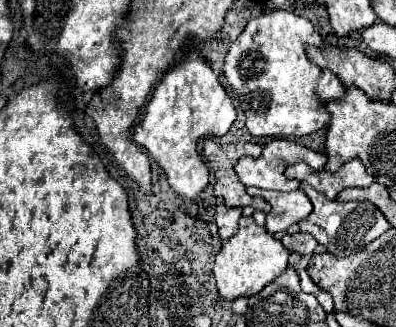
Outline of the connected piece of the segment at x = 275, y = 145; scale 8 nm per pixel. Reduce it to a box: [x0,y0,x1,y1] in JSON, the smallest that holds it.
[235,139,327,192]

